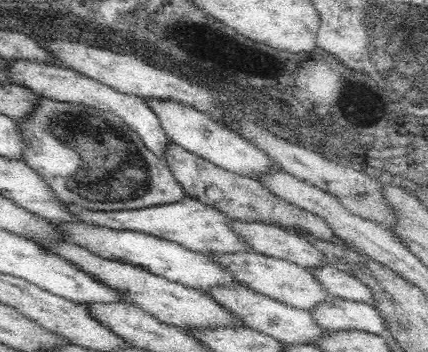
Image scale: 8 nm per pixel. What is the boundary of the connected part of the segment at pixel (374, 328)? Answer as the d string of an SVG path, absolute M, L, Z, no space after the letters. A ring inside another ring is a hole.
M330 297L329 302L313 308L311 315L322 328L330 332L357 330L382 336L390 331L388 322L375 305Z

